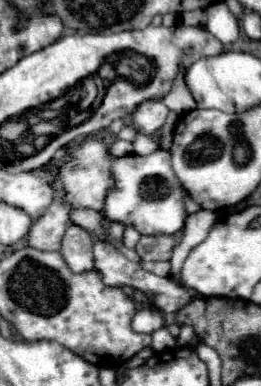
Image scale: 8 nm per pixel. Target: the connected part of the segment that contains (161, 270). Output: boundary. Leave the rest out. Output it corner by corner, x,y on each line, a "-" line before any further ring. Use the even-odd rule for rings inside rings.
142,262
142,268
146,268
148,272
154,272
156,276
170,276
168,262

